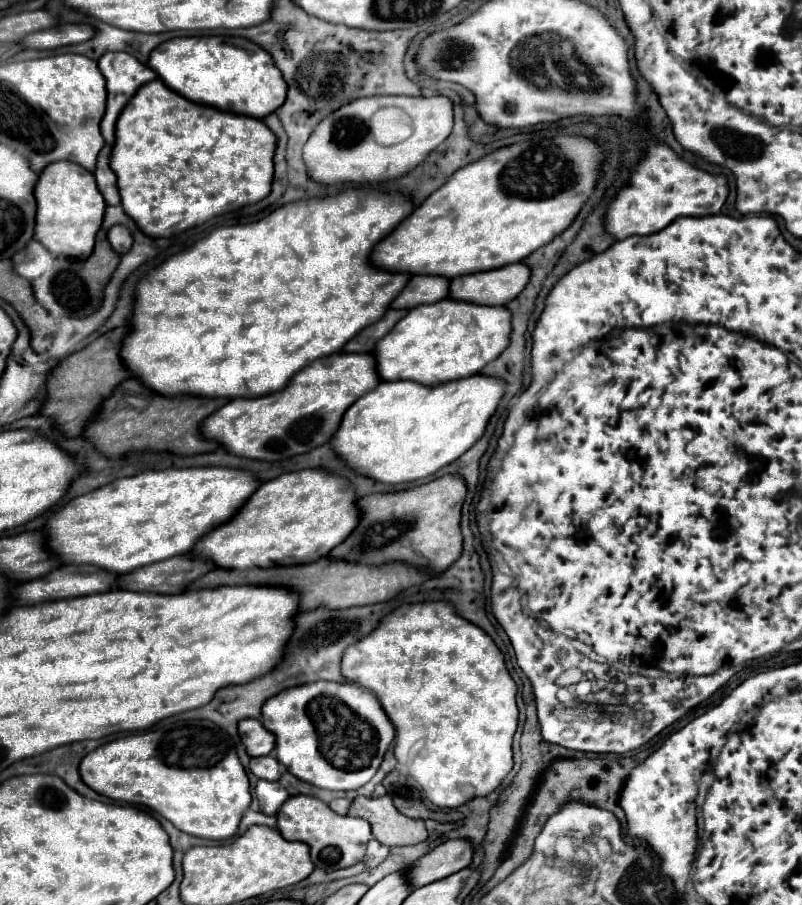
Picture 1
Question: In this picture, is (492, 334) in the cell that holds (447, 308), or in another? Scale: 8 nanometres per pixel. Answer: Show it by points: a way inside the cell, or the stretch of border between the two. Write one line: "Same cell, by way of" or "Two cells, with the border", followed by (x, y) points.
Same cell, by way of (478, 312)

